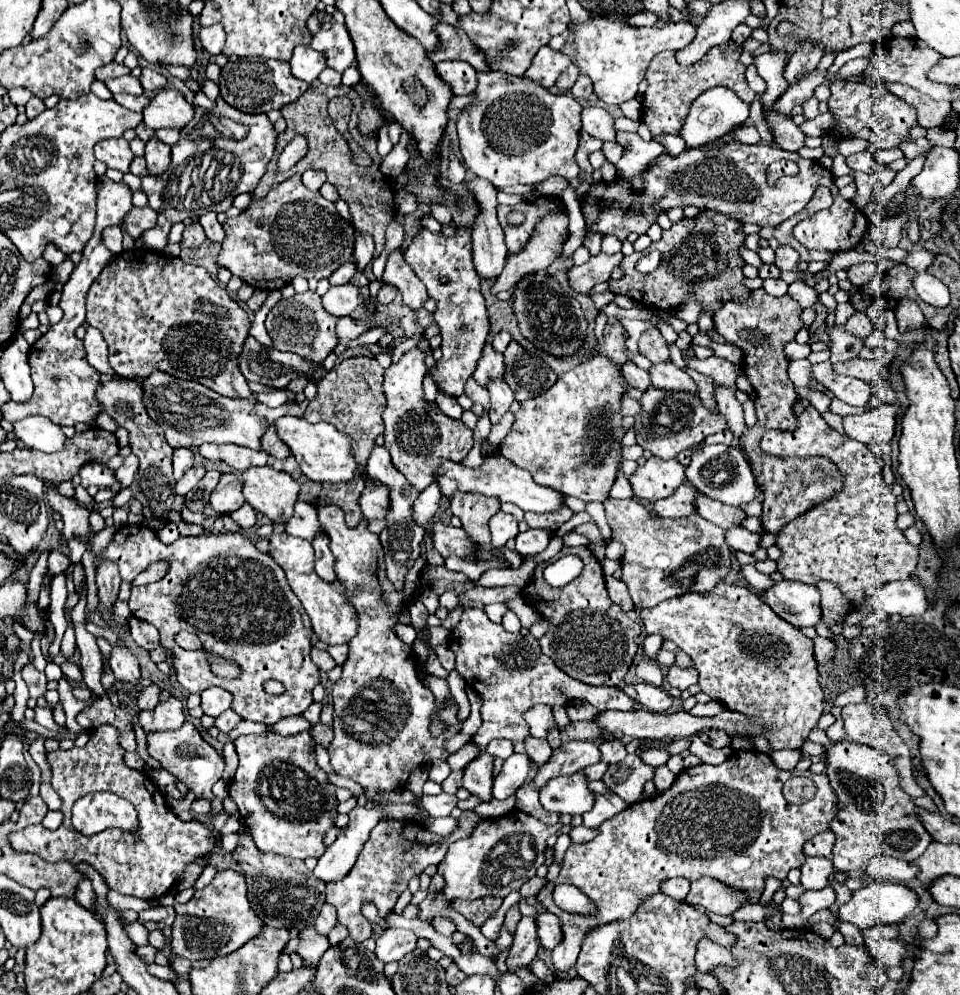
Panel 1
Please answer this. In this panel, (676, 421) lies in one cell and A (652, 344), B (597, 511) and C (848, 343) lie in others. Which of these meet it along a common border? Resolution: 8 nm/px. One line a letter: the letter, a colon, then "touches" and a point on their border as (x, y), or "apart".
A: apart
B: apart
C: apart

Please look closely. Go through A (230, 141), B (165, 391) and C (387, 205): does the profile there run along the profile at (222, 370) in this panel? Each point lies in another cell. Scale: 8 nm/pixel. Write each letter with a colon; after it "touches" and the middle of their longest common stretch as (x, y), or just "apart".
A: touches (153, 249)
B: touches (200, 384)
C: apart

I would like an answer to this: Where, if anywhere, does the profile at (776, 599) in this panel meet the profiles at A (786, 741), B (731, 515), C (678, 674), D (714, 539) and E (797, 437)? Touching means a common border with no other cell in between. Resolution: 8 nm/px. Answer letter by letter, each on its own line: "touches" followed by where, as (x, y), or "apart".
A: touches (776, 613)
B: apart
C: apart
D: apart
E: touches (799, 581)

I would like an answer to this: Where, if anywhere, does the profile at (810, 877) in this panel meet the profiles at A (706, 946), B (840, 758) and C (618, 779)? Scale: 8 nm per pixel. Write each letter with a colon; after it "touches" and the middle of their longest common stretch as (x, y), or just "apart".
A: apart
B: touches (832, 863)
C: apart

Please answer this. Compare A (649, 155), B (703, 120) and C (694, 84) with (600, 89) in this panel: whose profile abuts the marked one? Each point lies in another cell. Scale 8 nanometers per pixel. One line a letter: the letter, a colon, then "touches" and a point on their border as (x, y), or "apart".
A: apart
B: apart
C: touches (655, 56)

